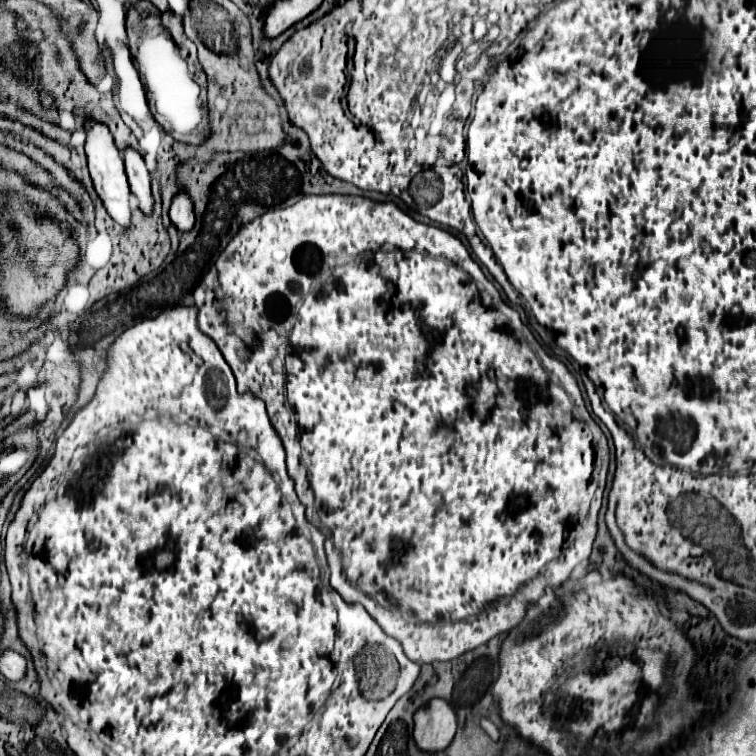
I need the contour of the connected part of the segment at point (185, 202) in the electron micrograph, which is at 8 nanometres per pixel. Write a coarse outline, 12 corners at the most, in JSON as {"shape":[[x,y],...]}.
{"shape":[[185,192],[173,198],[171,222],[179,232],[191,232],[195,214]]}

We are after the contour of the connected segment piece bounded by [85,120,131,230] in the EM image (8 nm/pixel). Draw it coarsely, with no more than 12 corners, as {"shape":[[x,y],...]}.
{"shape":[[85,122],[85,152],[97,196],[125,230],[131,190],[105,124]]}

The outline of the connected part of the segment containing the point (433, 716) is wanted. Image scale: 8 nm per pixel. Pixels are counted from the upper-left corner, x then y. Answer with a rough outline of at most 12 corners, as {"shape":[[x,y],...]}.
{"shape":[[445,700],[415,712],[413,738],[423,752],[445,750],[457,718]]}

